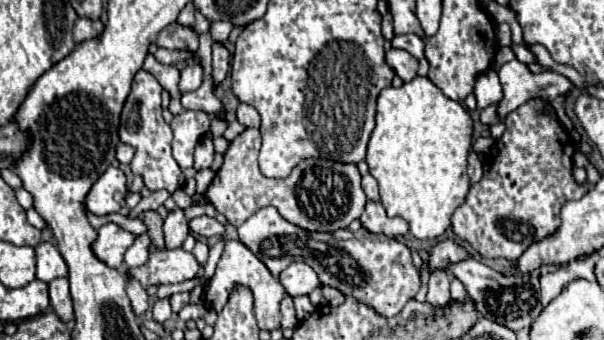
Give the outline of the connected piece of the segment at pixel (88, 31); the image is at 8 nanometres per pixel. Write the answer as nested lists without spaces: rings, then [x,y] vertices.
[[[78,18],[74,26],[74,42],[86,42],[92,38],[98,38],[104,30],[104,24],[100,20],[90,20],[90,18]]]

